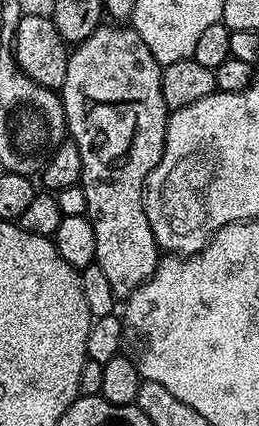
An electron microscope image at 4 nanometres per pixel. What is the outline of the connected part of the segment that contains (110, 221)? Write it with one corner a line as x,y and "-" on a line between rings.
102,24
69,53
66,80
58,91
71,141
76,142
78,152
82,152
82,176
78,184
86,192
86,217
94,228
94,264
102,268
106,280
110,280
110,288
114,288
120,300
127,300
140,285
147,282
156,265
162,261
162,251
156,245
154,232
150,232
150,220
146,220
144,211
144,185
150,172
154,172
162,160
170,113
162,96
161,69
158,60
150,56
150,48
142,44
142,36
138,36
136,30
124,24

